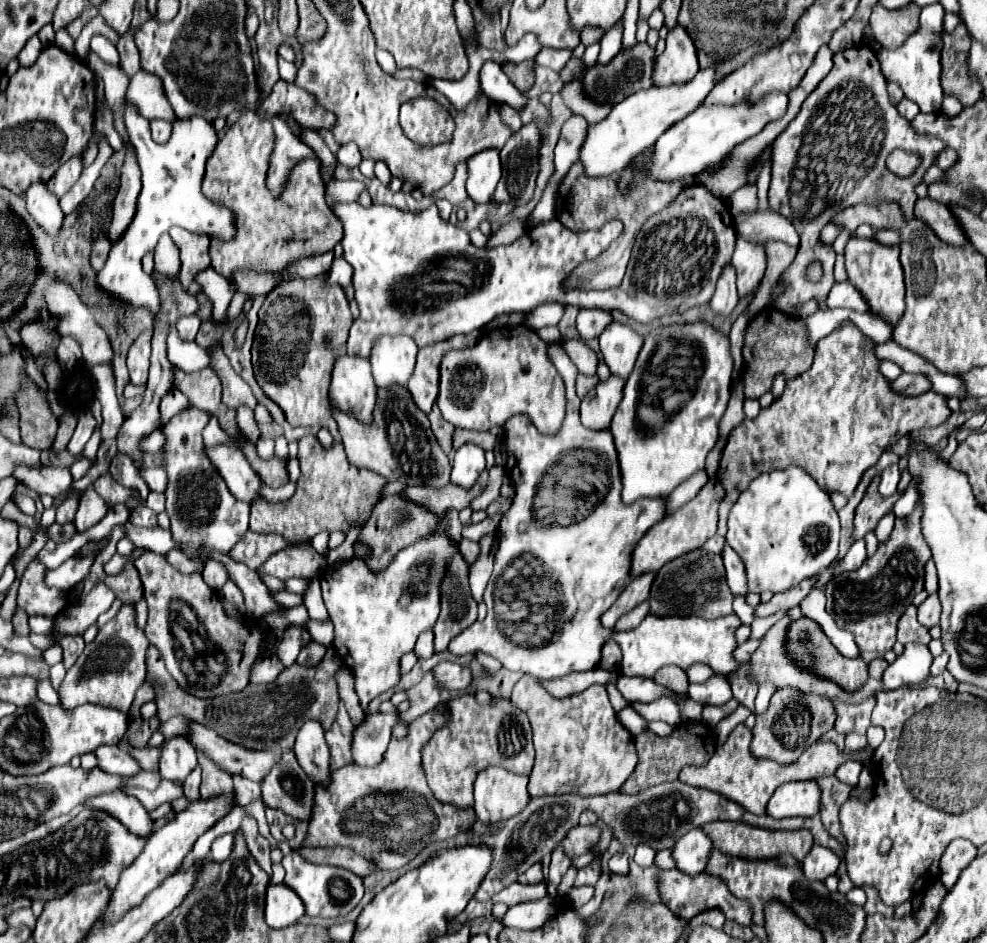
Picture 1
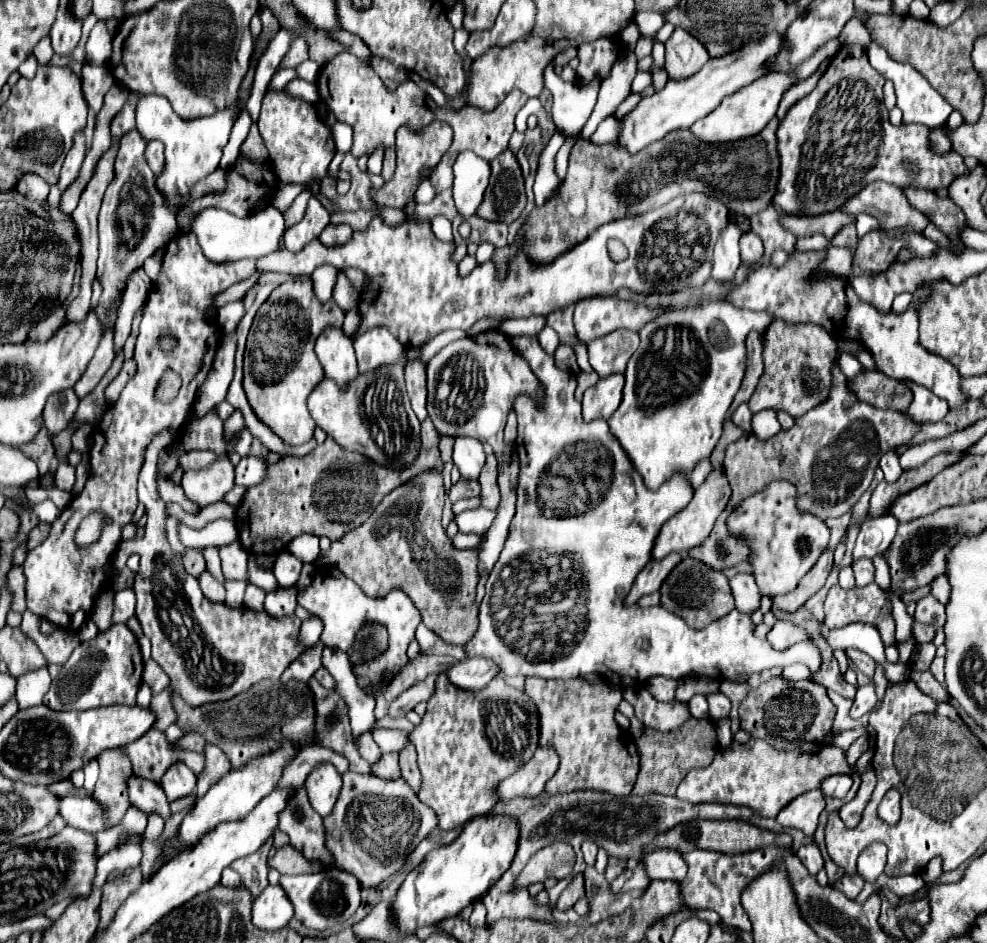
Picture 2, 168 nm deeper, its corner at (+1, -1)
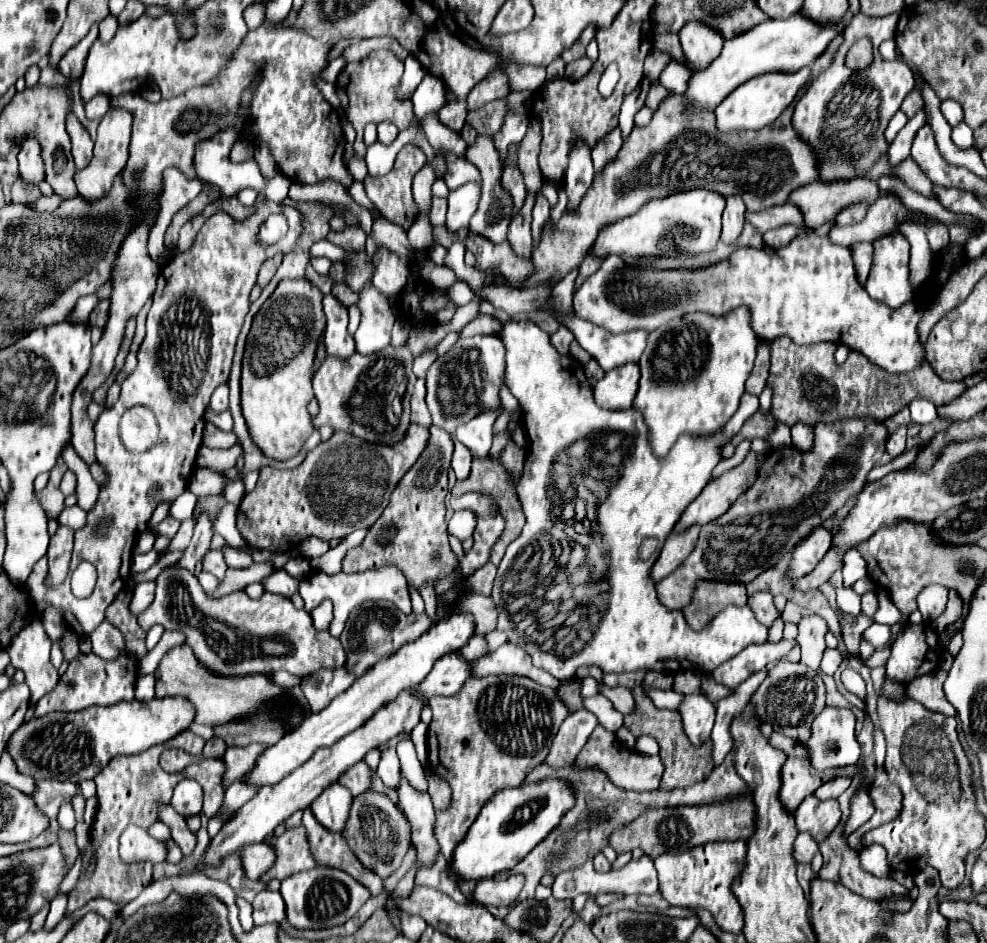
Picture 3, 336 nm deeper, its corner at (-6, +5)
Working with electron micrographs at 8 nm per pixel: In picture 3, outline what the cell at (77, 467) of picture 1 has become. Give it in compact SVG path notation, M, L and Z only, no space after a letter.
M67 469L63 479L61 479L61 491L63 491L63 495L75 493L75 485L77 485L77 475L71 469Z

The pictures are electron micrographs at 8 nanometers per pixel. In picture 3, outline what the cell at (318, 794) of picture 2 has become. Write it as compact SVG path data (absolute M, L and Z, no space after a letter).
M339 783L329 785L313 803L311 811L317 817L321 825L325 825L331 831L341 833L349 815L349 805L351 805L351 791Z

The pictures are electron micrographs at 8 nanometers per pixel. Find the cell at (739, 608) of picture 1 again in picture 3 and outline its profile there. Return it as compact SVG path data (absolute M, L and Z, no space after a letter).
M809 615L799 621L799 635L797 643L801 647L801 661L809 669L817 671L821 663L821 655L825 651L825 633L827 633L827 623L817 617Z

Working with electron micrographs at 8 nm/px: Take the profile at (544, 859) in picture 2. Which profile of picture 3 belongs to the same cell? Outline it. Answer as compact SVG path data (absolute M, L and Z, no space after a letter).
M509 875L503 881L495 879L483 879L477 883L475 899L481 905L497 905L497 907L509 907L517 901L521 889L525 885L525 875Z

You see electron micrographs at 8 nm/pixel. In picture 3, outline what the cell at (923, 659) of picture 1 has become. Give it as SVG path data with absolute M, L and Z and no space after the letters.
M825 707L813 721L813 733L811 739L805 743L809 749L811 765L817 771L825 771L831 767L841 767L841 765L855 765L861 749L855 739L855 713L851 709L839 709L839 707Z

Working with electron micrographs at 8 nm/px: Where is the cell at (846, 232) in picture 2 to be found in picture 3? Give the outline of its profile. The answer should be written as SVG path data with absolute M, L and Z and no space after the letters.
M855 203L855 205L845 207L845 209L835 217L835 223L837 223L837 225L853 225L853 223L863 221L865 215L867 215L867 203Z

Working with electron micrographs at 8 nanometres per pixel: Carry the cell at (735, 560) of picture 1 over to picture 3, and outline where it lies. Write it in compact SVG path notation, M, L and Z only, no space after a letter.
M757 591L757 593L749 595L747 605L749 605L751 611L755 613L755 617L757 617L763 625L767 625L767 627L771 627L773 619L779 615L779 611L777 611L775 605L773 605L773 595L767 593L767 591Z

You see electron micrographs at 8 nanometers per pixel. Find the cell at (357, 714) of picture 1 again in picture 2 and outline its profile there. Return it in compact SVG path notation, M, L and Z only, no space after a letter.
M364 733L364 735L356 741L356 747L358 747L360 755L362 755L370 765L378 763L378 759L380 759L382 751L378 749L378 745L374 743L374 739L372 739L372 735L370 735L370 733Z

